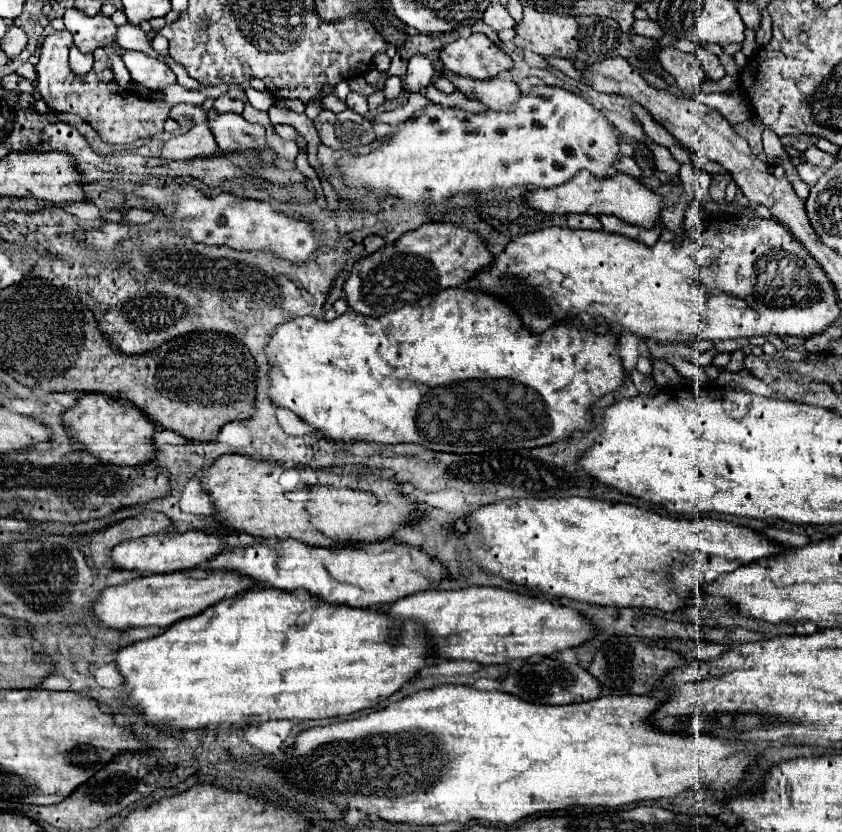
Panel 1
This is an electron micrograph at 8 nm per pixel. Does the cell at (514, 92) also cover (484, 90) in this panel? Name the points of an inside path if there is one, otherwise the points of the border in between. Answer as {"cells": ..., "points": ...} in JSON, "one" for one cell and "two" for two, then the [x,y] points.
{"cells":"one","points":[[499,93]]}

